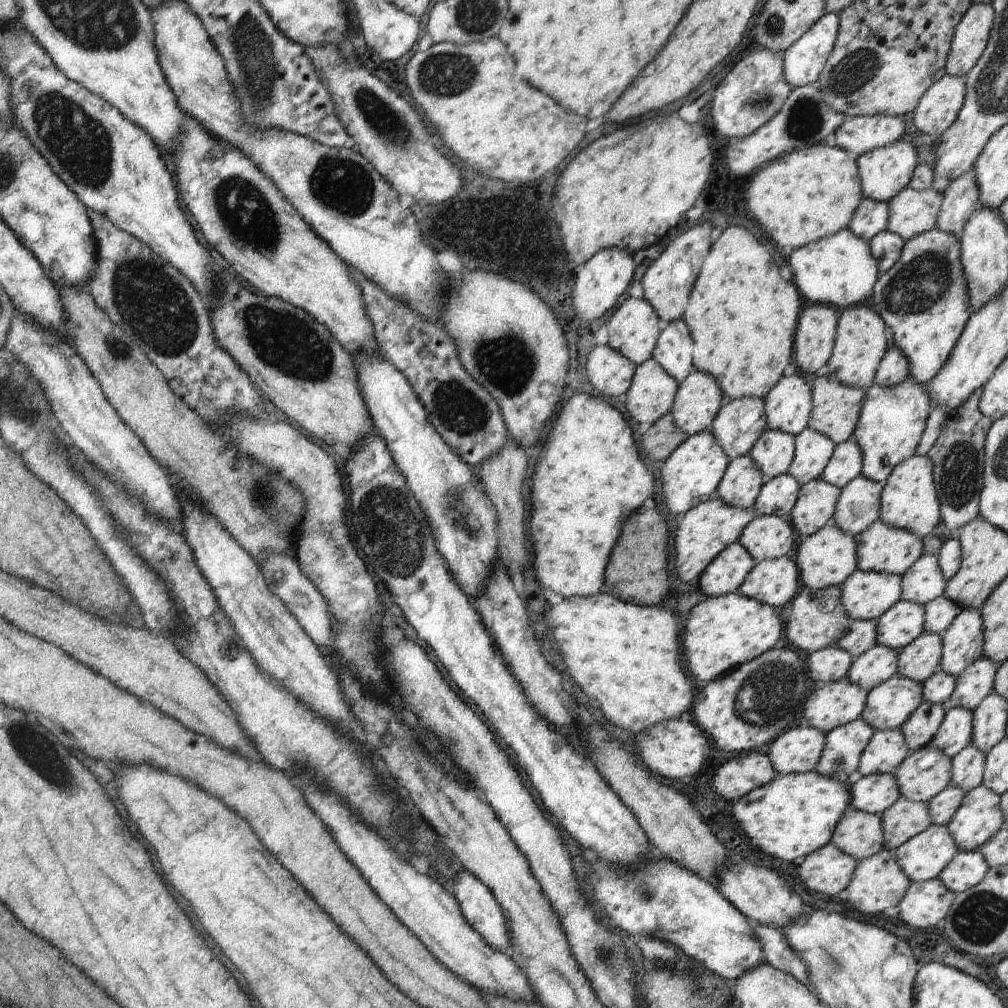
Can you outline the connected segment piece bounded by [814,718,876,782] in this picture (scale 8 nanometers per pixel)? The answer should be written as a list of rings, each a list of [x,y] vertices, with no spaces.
[[[858,718],[826,733],[826,744],[814,771],[838,782],[846,782],[858,770],[862,752],[875,732],[870,724]]]

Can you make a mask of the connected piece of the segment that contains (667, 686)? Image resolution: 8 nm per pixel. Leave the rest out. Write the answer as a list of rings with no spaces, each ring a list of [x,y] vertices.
[[[602,592],[586,598],[566,598],[560,604],[551,605],[543,615],[556,648],[562,648],[562,660],[568,674],[578,686],[582,684],[582,690],[592,698],[590,703],[600,708],[612,724],[637,735],[660,722],[678,720],[684,712],[691,710],[695,687],[680,662],[682,644],[678,638],[678,622],[670,611],[661,606],[626,603]]]

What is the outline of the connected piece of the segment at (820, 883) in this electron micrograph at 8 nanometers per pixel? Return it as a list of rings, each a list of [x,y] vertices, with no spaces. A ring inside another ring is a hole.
[[[830,843],[812,852],[798,868],[800,878],[808,890],[836,896],[852,882],[858,864],[856,858],[844,854],[838,846]]]

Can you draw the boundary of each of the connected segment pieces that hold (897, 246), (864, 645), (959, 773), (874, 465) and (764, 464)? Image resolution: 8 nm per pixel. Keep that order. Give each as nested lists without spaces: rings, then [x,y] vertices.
[[[880,232],[869,241],[870,250],[875,257],[880,273],[886,273],[902,256],[902,248],[906,240],[892,232]]]
[[[852,619],[848,622],[846,634],[836,642],[836,647],[846,650],[854,659],[877,644],[875,621]]]
[[[976,746],[964,748],[953,759],[952,783],[960,790],[969,792],[982,785],[985,772],[986,754],[980,752]]]
[[[909,377],[898,386],[887,388],[873,385],[870,389],[866,389],[860,420],[851,437],[862,452],[861,476],[885,484],[892,474],[891,471],[900,462],[916,455],[916,448],[933,409],[926,387],[927,385],[918,384],[914,378]]]
[[[765,431],[752,450],[750,458],[756,462],[764,479],[787,474],[795,454],[796,436],[779,431]]]

